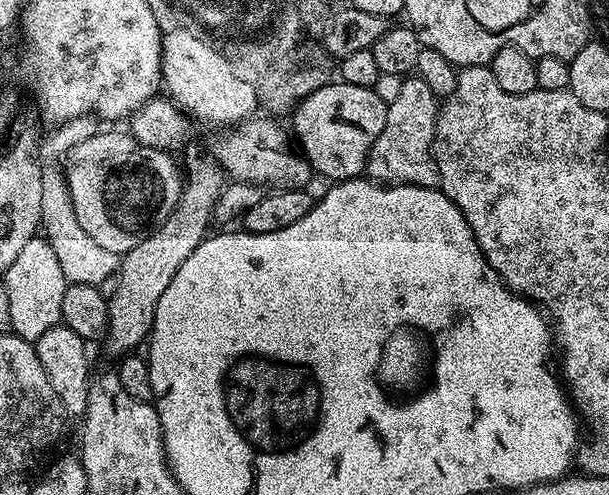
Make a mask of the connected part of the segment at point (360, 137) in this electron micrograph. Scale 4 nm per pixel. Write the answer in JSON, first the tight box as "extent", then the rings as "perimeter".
{"extent":[292,80,386,183],"perimeter":[[[335,80],[307,93],[294,109],[292,133],[297,148],[317,176],[319,173],[322,177],[331,177],[329,180],[334,183],[361,178],[366,172],[370,148],[380,131],[384,131],[386,107],[384,99],[380,99],[374,89],[352,87],[352,83]]]}

